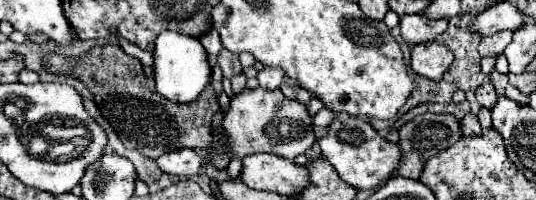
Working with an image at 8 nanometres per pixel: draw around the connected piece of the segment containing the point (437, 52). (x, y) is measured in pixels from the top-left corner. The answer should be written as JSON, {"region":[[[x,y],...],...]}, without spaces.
{"region":[[[426,42],[426,44],[416,44],[412,48],[412,70],[428,80],[442,80],[442,74],[450,68],[454,60],[454,54],[450,52],[448,46],[440,42]]]}

